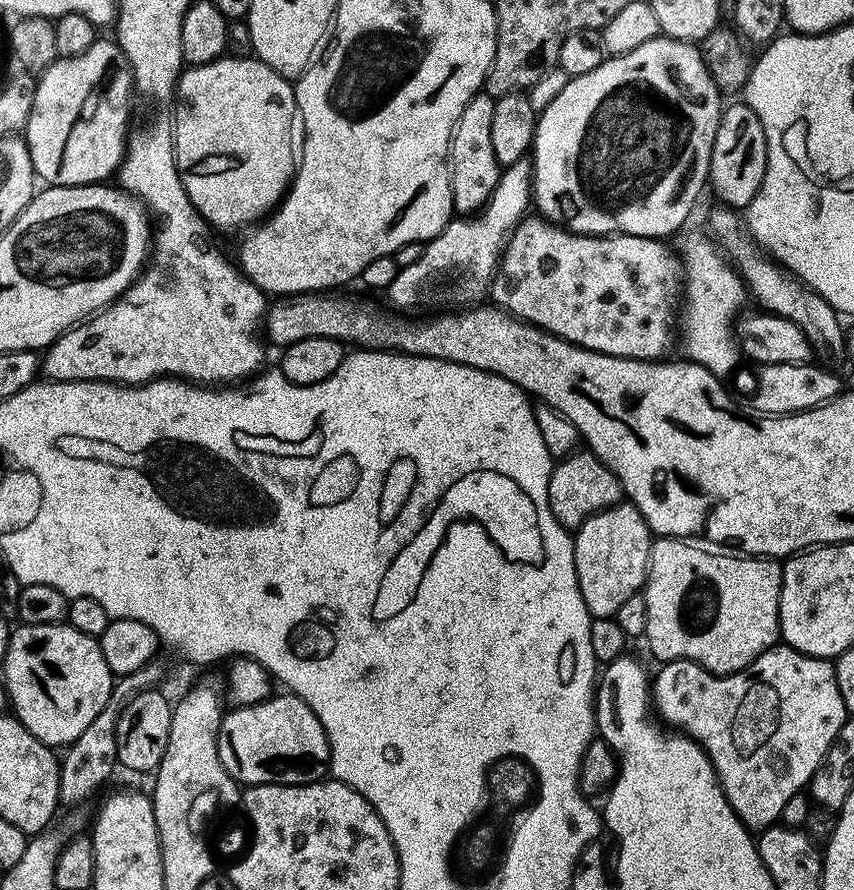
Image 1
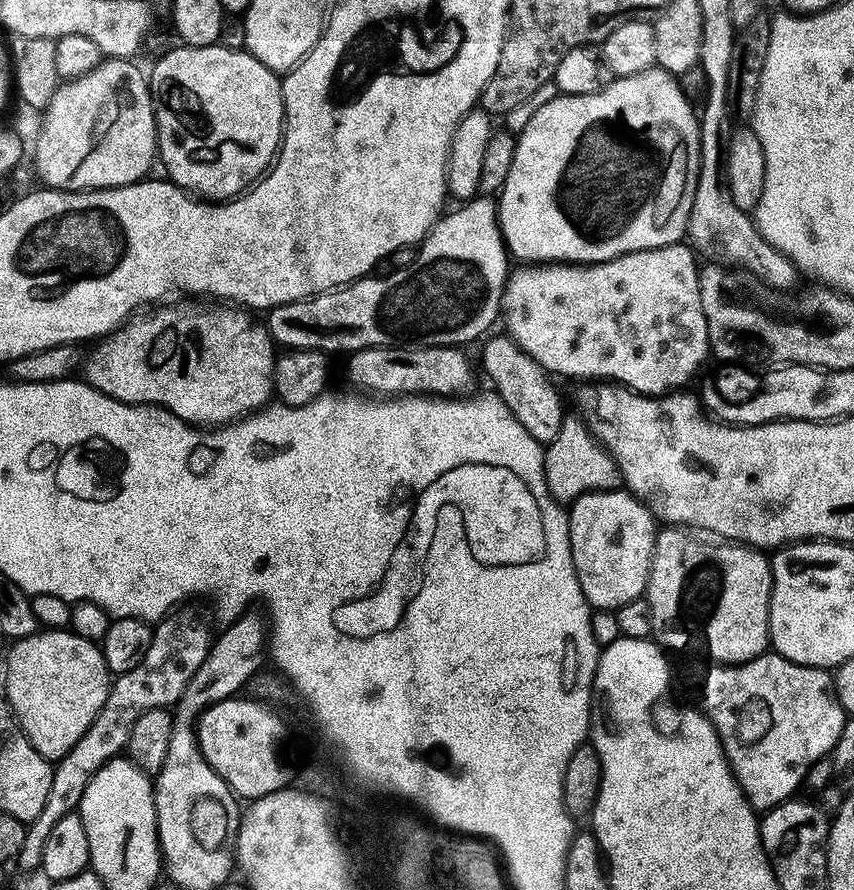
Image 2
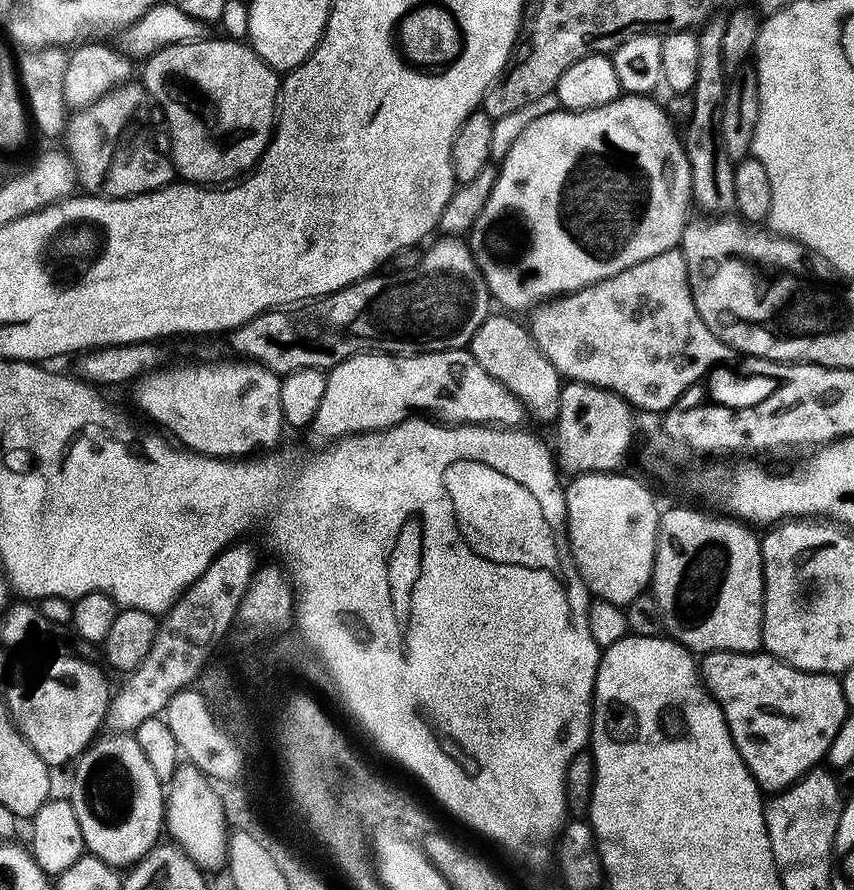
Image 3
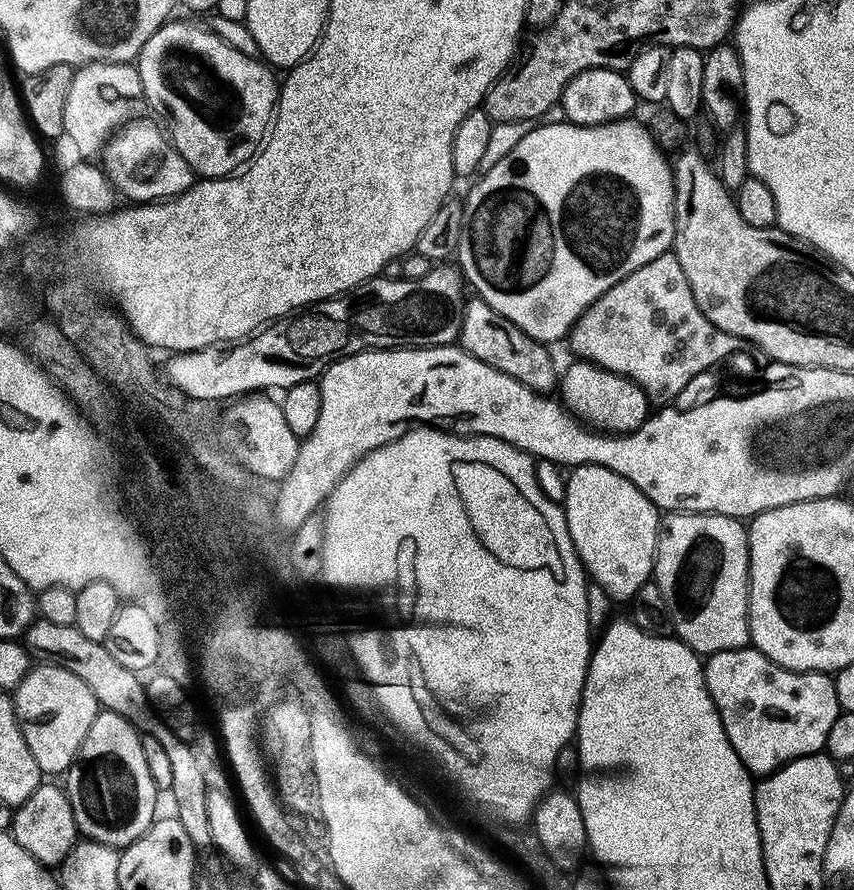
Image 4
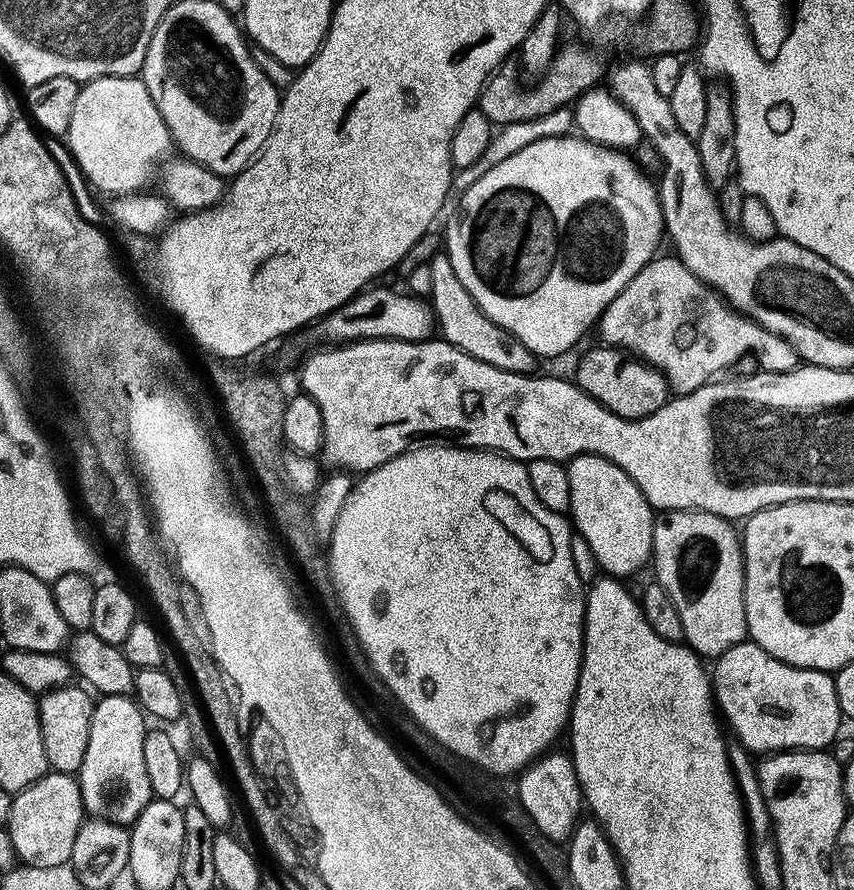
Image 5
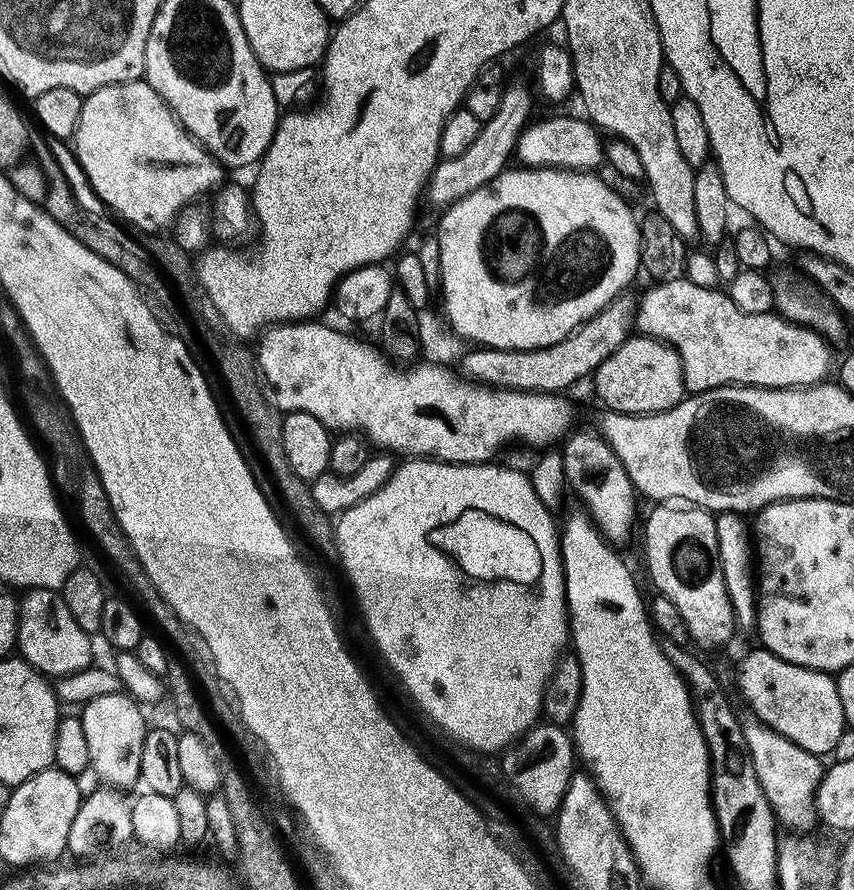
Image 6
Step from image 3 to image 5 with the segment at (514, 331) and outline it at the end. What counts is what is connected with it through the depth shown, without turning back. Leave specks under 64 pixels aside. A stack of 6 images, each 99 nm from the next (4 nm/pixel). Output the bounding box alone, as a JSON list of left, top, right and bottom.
[429,252,538,373]

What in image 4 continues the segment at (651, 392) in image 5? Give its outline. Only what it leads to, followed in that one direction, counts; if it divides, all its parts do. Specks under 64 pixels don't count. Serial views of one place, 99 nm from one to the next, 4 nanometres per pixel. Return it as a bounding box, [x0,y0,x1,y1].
[558,358,650,434]

